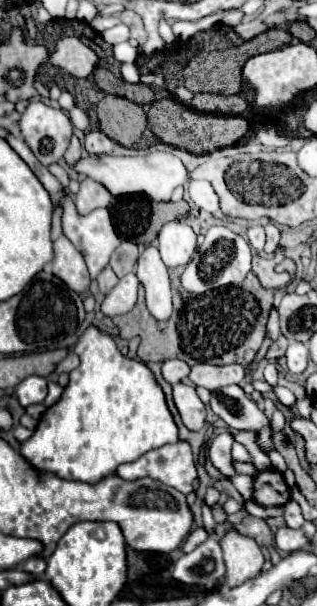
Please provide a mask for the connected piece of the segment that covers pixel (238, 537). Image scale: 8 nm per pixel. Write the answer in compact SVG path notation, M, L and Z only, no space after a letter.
M230 530L220 540L220 546L226 562L226 584L230 588L252 580L262 572L264 554L252 538Z

